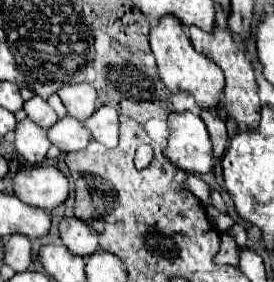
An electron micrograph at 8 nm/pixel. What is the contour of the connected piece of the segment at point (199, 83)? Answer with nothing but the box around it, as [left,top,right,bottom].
[150,17,224,111]

